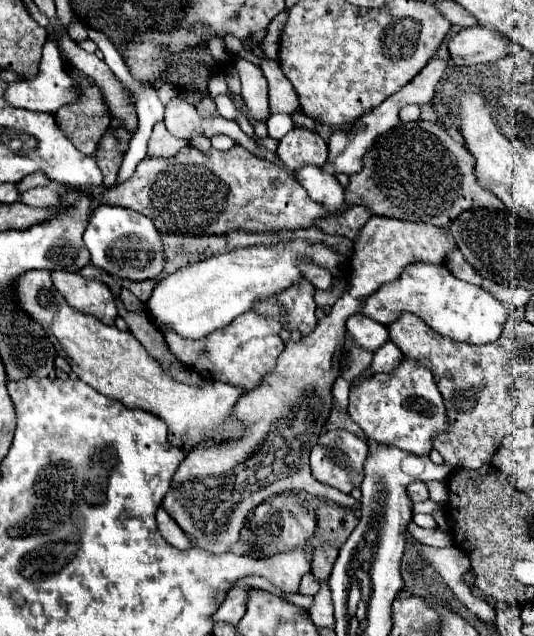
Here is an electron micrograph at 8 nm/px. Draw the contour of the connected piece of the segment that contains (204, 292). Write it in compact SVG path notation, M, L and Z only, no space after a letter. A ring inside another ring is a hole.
M292 241L288 245L278 243L274 247L246 247L196 261L172 275L166 275L156 283L150 299L146 301L146 311L158 327L166 325L184 339L202 339L204 335L230 325L238 315L250 311L254 301L268 299L296 283L300 279L300 271L296 267L298 253L326 267L332 275L342 275L342 261L346 261L346 257L340 257L322 243Z

